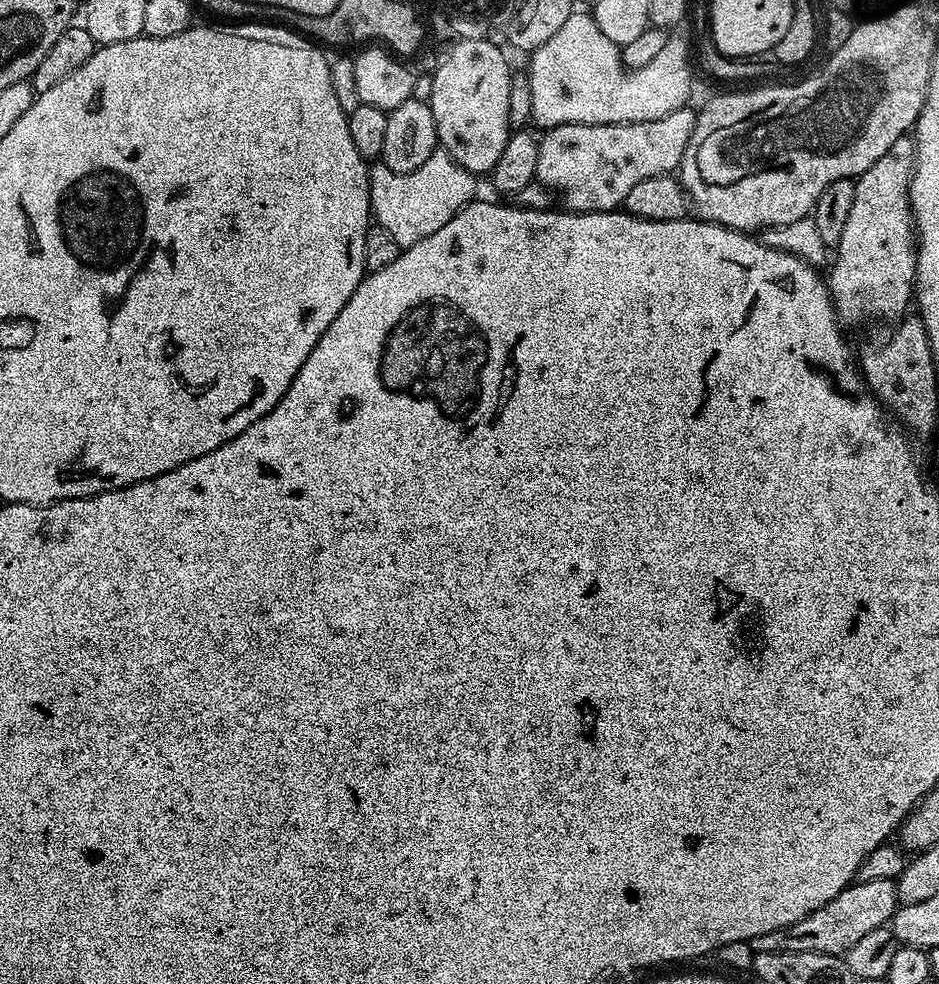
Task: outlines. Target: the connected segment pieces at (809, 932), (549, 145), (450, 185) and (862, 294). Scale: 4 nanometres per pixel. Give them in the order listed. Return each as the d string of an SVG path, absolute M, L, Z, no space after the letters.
M891 880L853 882L826 906L814 910L806 918L770 934L758 934L751 940L752 951L757 952L821 952L840 956L865 937L870 930L878 930L891 921L898 907L896 884Z
M685 106L666 114L662 118L654 118L650 122L634 122L633 124L558 124L547 129L545 136L539 137L538 146L538 170L536 180L545 184L561 200L563 207L570 212L615 212L623 205L626 194L630 194L633 186L638 186L638 182L646 182L646 178L672 174L679 169L682 162L682 154L686 154L686 146L690 142L690 134L694 134L696 125L696 112L691 107Z
M438 150L418 166L418 170L398 174L383 166L373 167L368 174L368 189L370 190L370 206L372 207L371 215L375 223L381 224L390 234L394 234L394 242L401 246L417 244L422 242L434 230L442 230L450 218L454 218L465 206L472 203L476 192L477 177L473 173L467 172L465 168L459 168L454 162L454 158L449 152Z
M906 135L898 138L898 142L894 142L870 170L855 177L854 202L840 243L834 249L832 273L826 276L837 317L845 325L896 322L913 303L918 237L911 190L916 160L913 137Z

